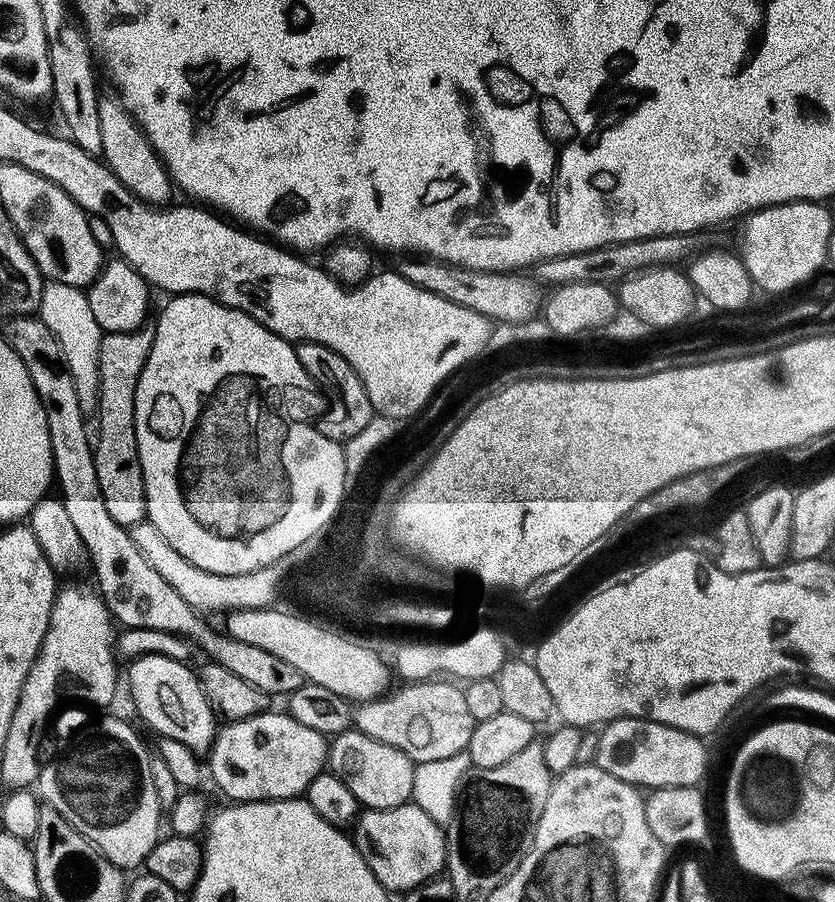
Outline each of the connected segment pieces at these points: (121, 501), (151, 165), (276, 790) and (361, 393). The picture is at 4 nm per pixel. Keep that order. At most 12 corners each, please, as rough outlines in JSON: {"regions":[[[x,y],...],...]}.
{"regions":[[[152,326],[104,332],[94,413],[98,486],[129,530],[148,515],[136,391]],[[115,95],[98,102],[103,163],[137,200],[174,193],[159,156]],[[265,710],[217,731],[206,768],[232,802],[291,800],[325,733]],[[297,343],[298,362],[321,384],[318,420],[331,440],[355,441],[374,417],[350,362],[326,346]]]}

